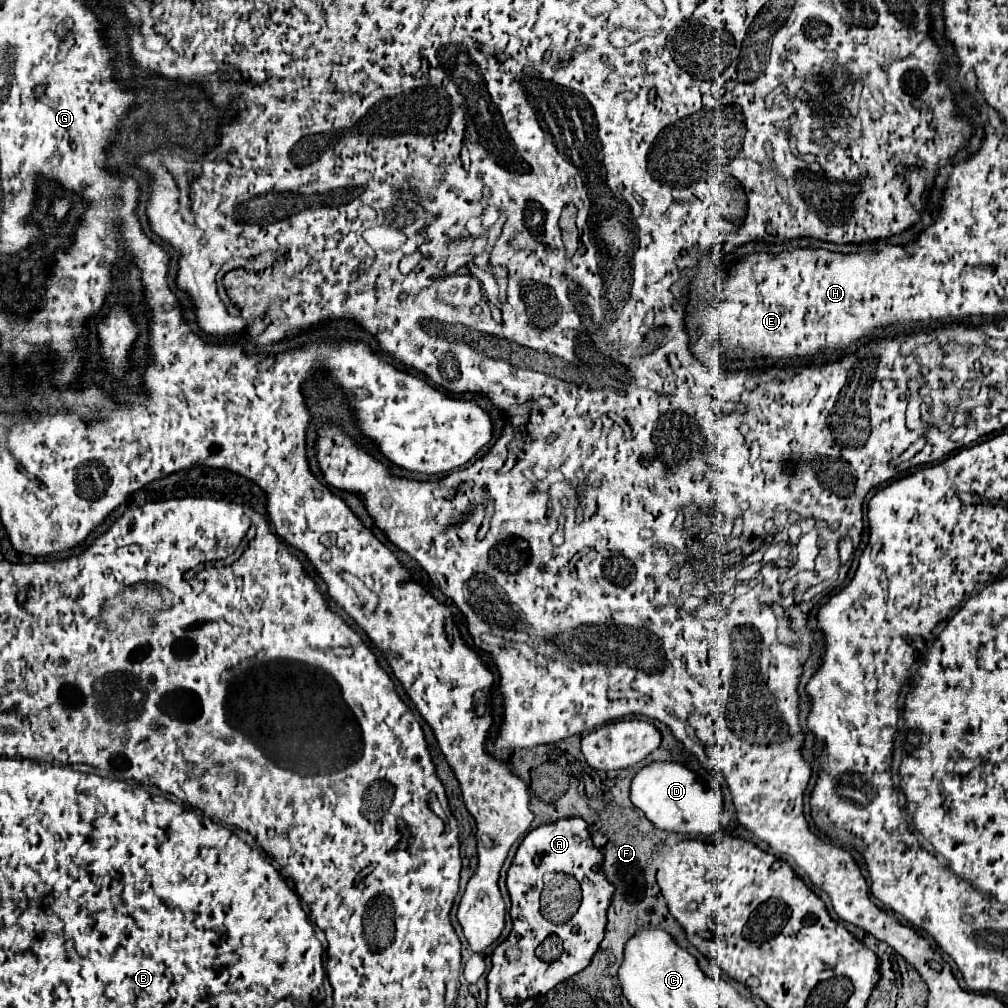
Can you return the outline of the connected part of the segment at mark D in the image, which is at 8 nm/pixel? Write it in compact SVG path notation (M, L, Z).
M656 761L642 767L632 779L632 803L644 811L654 827L674 833L712 835L720 831L722 791L704 787L696 773L676 761Z

